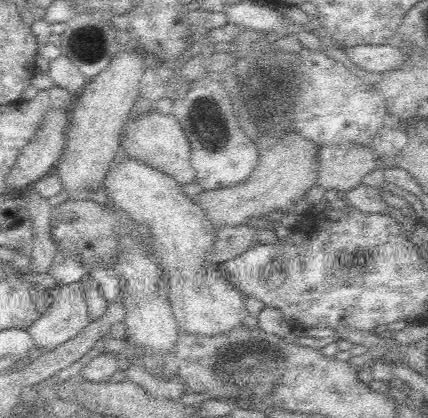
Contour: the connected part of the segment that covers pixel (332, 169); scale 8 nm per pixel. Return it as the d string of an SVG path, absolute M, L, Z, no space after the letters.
M342 142L332 146L321 146L318 152L320 172L316 184L323 188L335 188L343 192L358 186L364 176L376 168L378 154L372 146Z

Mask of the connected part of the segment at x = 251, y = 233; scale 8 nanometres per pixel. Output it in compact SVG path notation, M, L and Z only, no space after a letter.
M249 224L220 227L216 234L214 261L230 262L235 256L240 256L254 241L256 241L255 228Z

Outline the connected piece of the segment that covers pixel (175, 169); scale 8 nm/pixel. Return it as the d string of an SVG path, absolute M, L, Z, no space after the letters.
M146 112L128 120L121 135L121 146L120 152L124 152L126 159L139 160L164 174L173 176L183 185L196 181L196 171L191 165L191 145L184 136L184 128L174 116Z

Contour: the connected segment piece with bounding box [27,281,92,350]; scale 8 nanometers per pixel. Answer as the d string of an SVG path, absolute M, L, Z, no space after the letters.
M79 281L52 288L52 304L28 328L34 349L52 350L76 336L92 322L87 313Z

